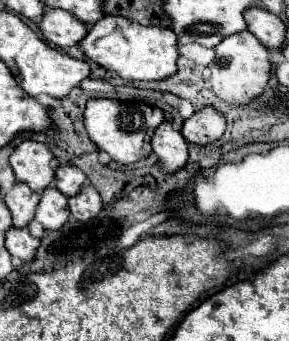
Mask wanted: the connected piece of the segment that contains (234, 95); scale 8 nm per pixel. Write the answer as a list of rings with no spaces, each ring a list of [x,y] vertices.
[[[248,30],[236,32],[226,36],[216,48],[216,58],[212,60],[210,68],[210,86],[218,98],[230,104],[246,104],[248,98],[258,96],[270,78],[270,60],[268,50],[256,40],[254,34]]]

